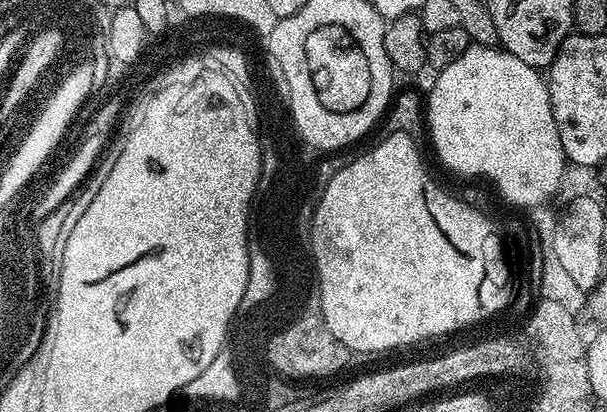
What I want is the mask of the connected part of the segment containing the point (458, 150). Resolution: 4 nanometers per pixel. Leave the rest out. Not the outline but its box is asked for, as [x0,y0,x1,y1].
[425,43,569,207]

